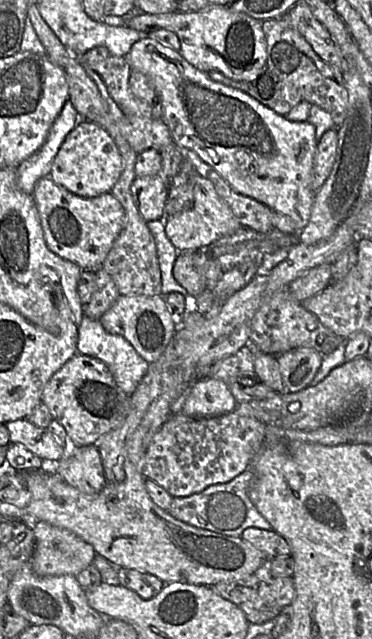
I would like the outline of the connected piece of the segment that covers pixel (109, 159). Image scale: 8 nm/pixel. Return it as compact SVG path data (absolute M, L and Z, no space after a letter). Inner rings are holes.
M80 119L63 141L53 161L50 177L71 193L92 198L111 192L122 171L122 156L107 130L95 122Z

